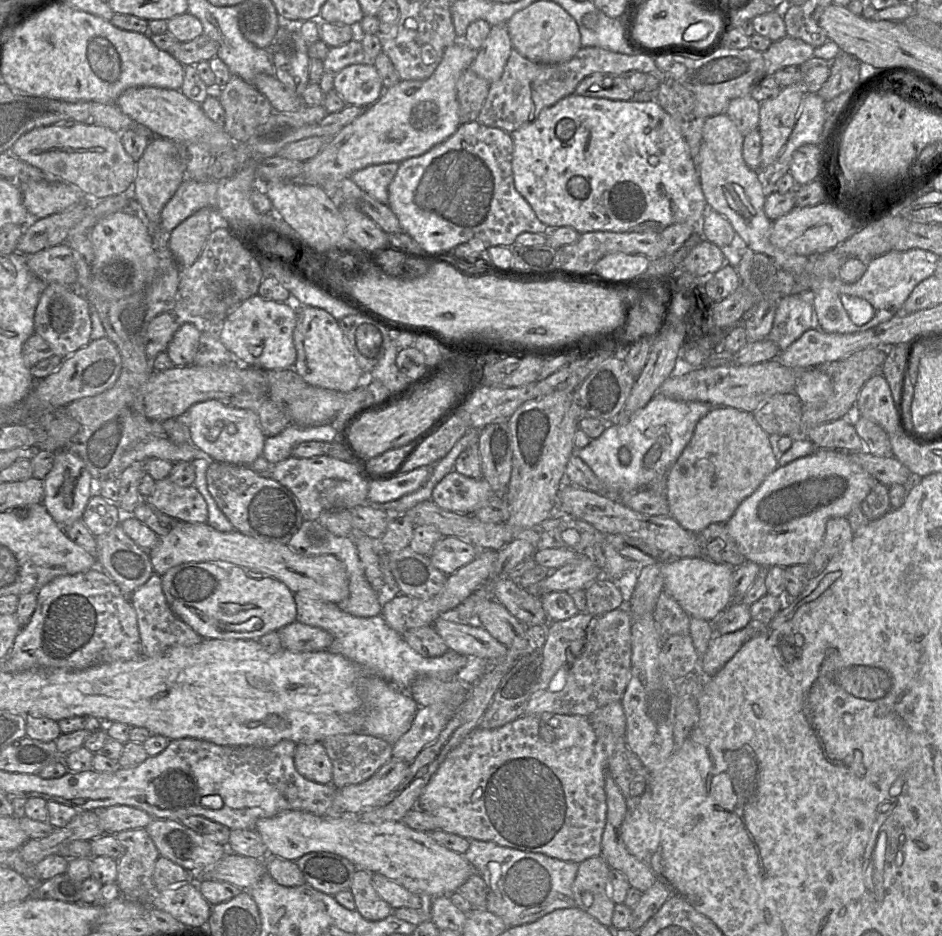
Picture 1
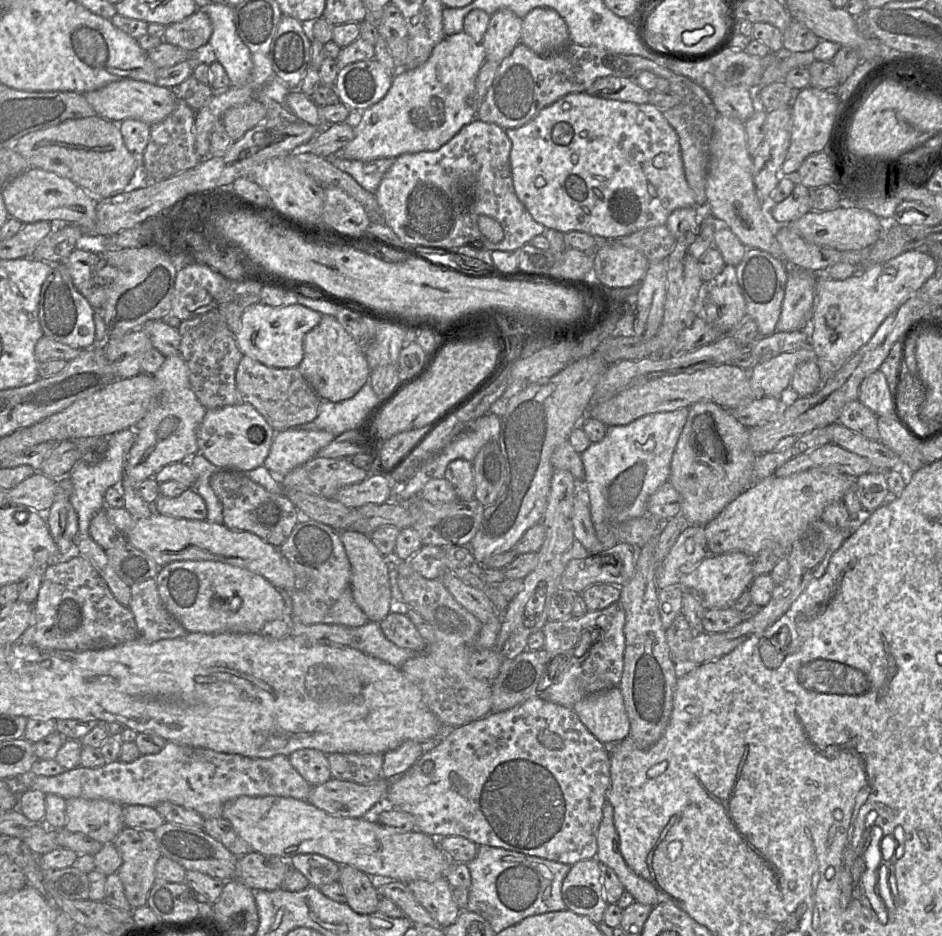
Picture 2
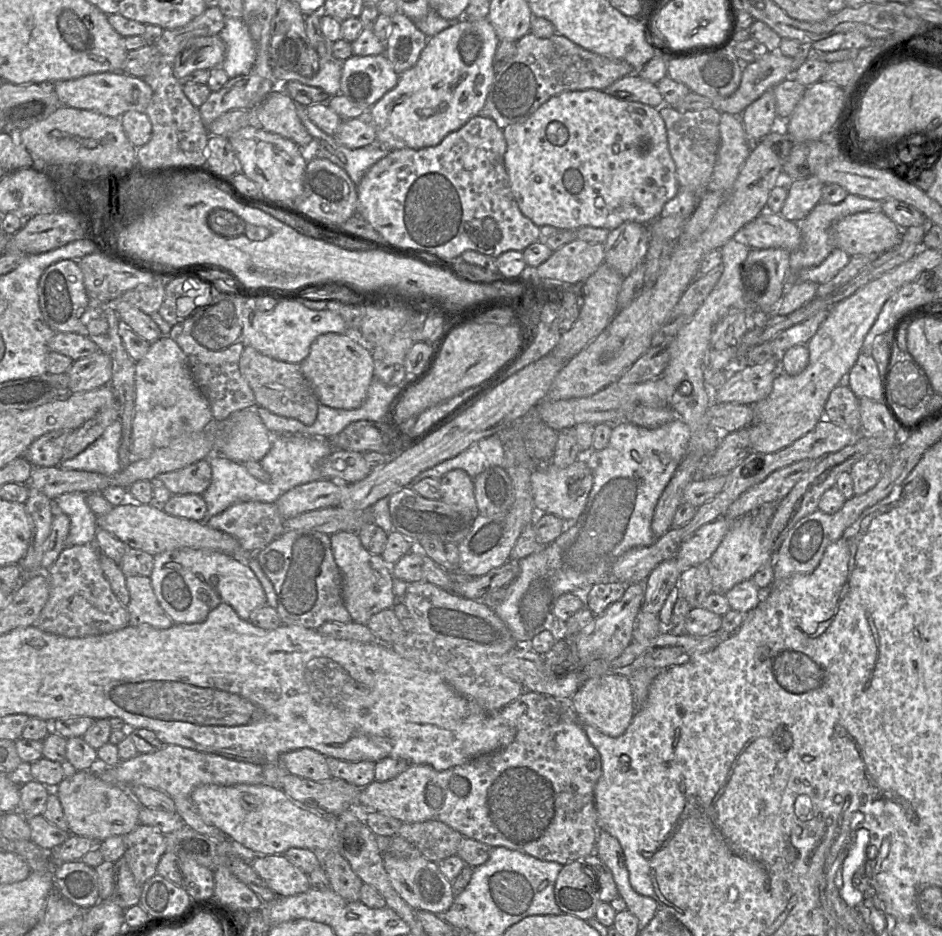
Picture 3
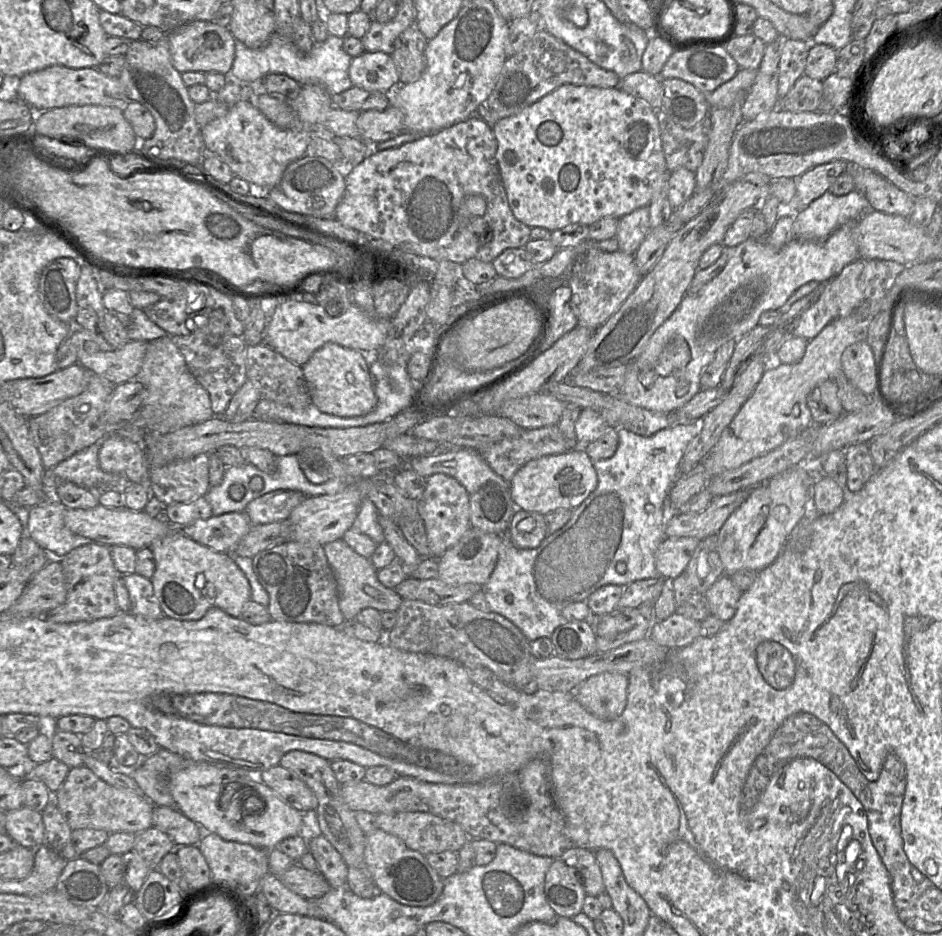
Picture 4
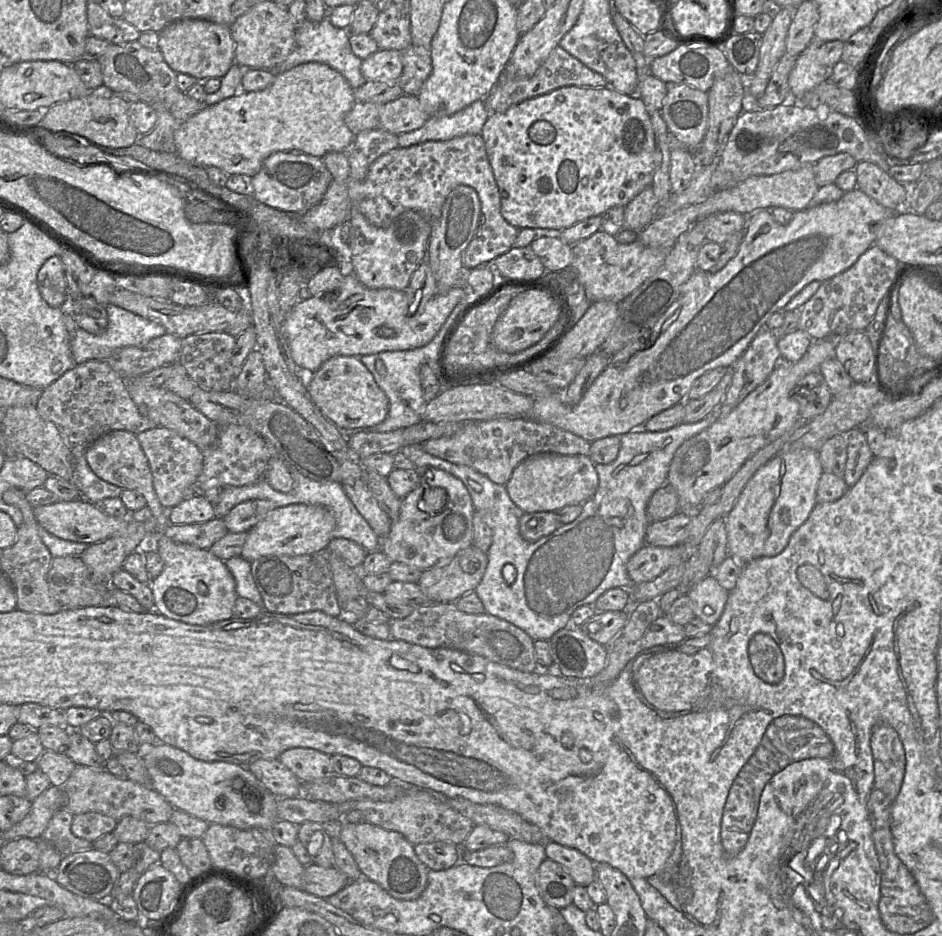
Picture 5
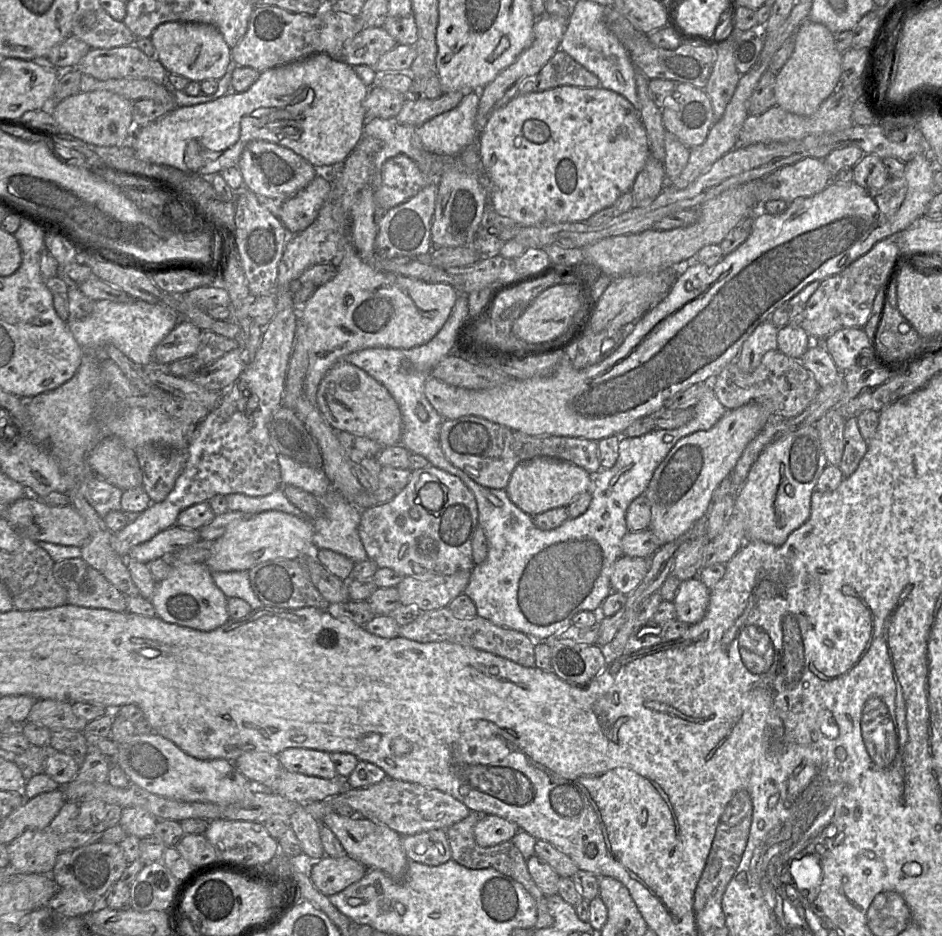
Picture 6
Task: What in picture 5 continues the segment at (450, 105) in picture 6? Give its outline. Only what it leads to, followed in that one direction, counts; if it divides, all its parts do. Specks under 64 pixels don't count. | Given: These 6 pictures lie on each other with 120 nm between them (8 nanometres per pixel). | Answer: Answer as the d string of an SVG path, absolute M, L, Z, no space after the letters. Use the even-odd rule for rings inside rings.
M402 94L381 106L378 127L399 136L420 128L429 119L430 116L422 110L417 96Z

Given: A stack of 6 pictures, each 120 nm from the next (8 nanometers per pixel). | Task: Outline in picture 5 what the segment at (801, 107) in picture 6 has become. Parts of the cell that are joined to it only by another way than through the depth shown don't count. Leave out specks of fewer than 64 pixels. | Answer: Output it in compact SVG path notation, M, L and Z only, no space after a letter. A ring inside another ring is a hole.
M814 39L807 46L807 48L797 57L796 64L790 73L788 80L792 98L802 97L806 92L812 90L825 80L829 79L830 68L827 68L826 66L821 64L818 60L818 51L820 49L820 43L826 43L826 42L818 42Z

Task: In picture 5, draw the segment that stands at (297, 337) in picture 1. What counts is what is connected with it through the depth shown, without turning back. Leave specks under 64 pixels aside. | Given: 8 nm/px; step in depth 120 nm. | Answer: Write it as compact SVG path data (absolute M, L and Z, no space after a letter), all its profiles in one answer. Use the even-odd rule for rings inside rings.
M334 356L307 376L310 398L323 415L339 429L368 429L388 414L389 400L367 367L354 356Z

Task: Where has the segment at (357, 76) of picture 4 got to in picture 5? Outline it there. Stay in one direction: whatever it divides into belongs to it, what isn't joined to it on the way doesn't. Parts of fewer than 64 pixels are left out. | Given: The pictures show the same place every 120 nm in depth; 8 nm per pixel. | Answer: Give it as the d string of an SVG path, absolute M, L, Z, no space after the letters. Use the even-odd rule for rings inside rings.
M378 50L362 60L361 73L366 81L397 81L403 72L402 52Z

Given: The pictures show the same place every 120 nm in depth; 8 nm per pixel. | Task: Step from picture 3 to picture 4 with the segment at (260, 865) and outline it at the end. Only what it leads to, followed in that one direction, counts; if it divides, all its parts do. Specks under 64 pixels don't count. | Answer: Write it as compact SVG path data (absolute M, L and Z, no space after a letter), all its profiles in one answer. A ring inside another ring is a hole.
M294 863L277 878L286 888L307 900L317 899L331 889L320 872L308 871L298 863Z

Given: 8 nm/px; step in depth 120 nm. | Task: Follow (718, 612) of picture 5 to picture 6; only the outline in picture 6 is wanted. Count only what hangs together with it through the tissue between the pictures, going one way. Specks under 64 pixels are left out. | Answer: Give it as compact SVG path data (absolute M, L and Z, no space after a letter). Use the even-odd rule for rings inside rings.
M699 577L682 581L673 600L677 613L676 620L689 625L701 621L708 608L709 598L710 589Z

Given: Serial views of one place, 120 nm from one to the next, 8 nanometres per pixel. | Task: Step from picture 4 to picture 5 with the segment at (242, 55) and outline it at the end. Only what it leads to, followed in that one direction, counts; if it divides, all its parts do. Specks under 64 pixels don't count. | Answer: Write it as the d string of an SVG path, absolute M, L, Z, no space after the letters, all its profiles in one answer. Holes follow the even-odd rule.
M327 17L320 22L313 22L306 18L302 22L297 22L295 28L295 47L292 52L284 61L269 71L276 75L303 63L319 62L330 66L343 75L351 88L355 90L364 85L366 79L363 77L360 69L362 60L353 54L349 37L349 29L335 27Z

